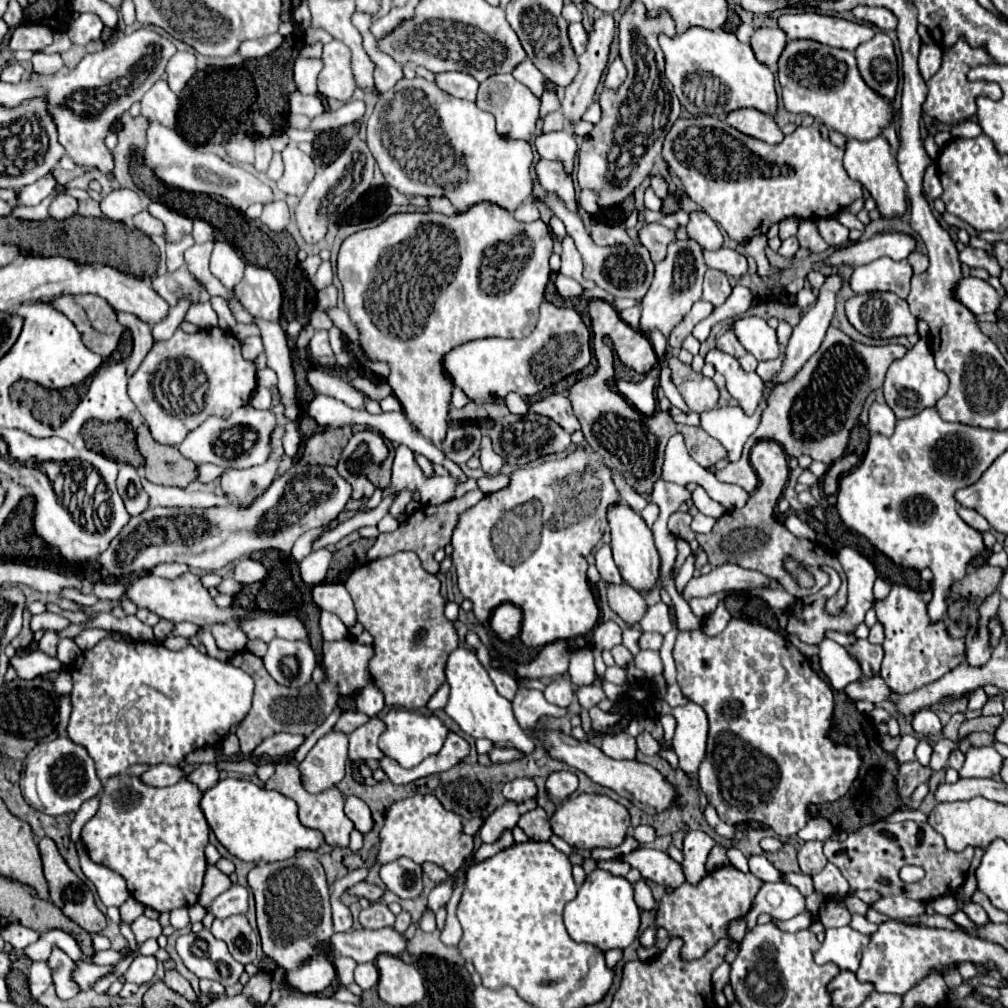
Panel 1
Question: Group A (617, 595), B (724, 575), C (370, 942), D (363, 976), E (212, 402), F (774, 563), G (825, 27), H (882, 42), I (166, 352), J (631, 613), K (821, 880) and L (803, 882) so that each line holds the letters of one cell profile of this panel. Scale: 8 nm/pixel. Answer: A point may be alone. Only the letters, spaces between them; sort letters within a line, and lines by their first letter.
A J
B
C
D
E I
F
G
H
K
L

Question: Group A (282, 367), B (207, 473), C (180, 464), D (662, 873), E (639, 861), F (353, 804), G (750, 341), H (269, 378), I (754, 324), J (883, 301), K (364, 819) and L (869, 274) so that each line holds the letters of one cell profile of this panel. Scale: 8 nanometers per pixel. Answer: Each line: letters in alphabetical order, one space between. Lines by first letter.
A
B
C
D E
F K
G I
H
J
L

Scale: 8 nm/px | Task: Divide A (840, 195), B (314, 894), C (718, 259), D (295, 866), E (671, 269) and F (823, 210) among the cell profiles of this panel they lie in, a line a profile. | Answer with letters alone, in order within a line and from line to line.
A F
B D
C
E

